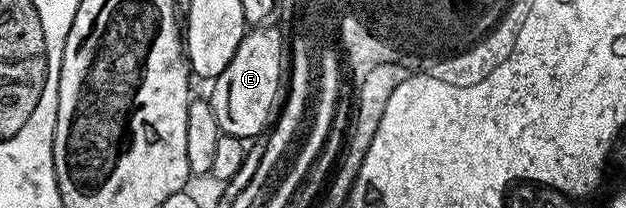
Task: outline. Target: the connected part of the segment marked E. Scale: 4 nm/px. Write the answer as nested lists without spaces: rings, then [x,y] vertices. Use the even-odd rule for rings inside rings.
[[[261,25],[244,34],[230,65],[211,84],[214,117],[218,117],[218,125],[225,135],[251,141],[264,126],[269,126],[272,106],[280,95],[280,74],[286,71],[286,43],[284,47],[279,29],[272,26]]]

